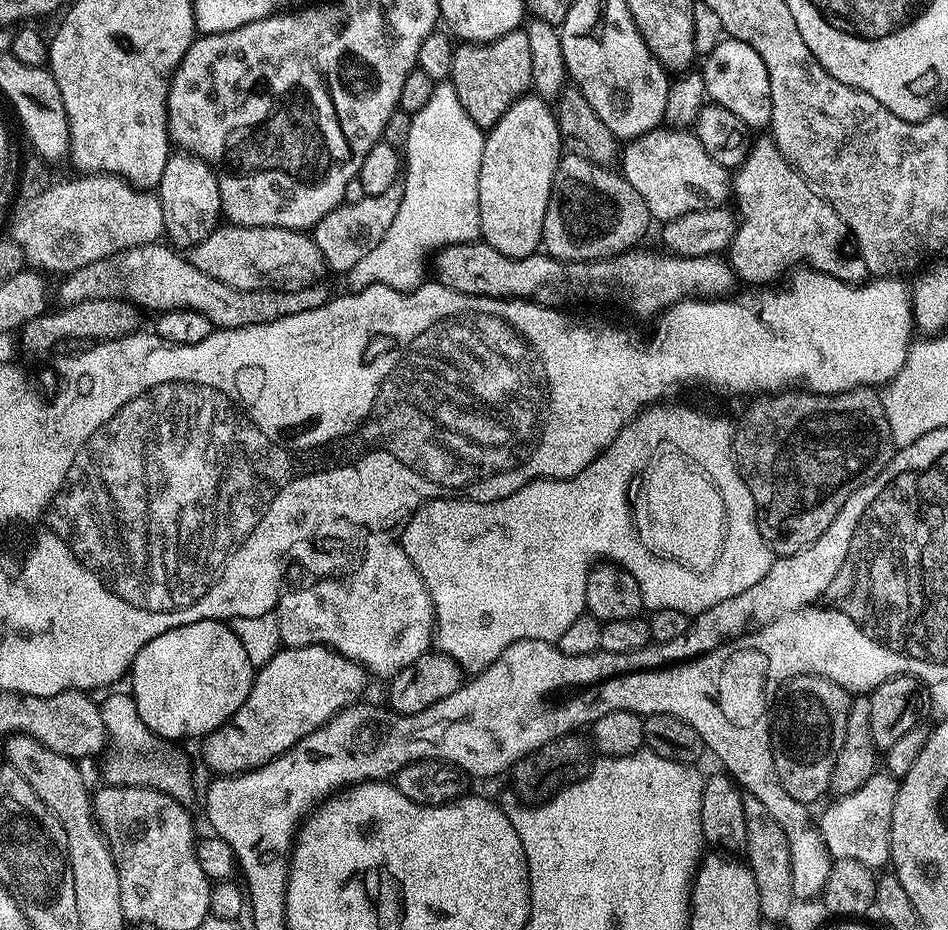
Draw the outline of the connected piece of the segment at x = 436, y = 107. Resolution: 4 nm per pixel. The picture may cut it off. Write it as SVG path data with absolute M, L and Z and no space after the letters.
M450 82L437 83L434 94L430 94L430 102L422 110L418 110L412 118L410 138L402 149L406 163L402 168L402 183L405 194L402 206L398 206L398 214L394 223L382 242L365 254L348 273L348 288L353 292L361 292L366 286L381 284L390 286L399 292L411 292L425 283L424 263L428 260L428 252L439 253L452 244L470 244L481 239L480 211L478 210L478 174L482 166L482 150L485 133L462 110L462 102L458 102L458 94Z

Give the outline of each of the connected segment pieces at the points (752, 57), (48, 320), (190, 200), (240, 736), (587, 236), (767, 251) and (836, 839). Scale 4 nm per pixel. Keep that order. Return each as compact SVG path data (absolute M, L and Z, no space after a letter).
M725 38L722 42L718 42L718 46L714 46L714 50L710 50L708 56L703 57L702 63L704 63L702 75L708 91L707 99L711 103L726 106L726 110L731 110L736 117L742 118L742 122L746 122L746 126L750 130L769 127L772 118L770 74L766 74L766 62L762 62L762 58L758 58L758 53L755 50L746 46L746 42Z
M94 298L60 308L58 312L45 311L43 316L34 318L29 324L19 329L18 338L22 343L23 351L25 348L28 352L48 352L51 348L55 349L64 340L81 342L121 340L123 336L130 336L141 327L141 309L123 298L115 300Z
M187 154L169 155L158 189L167 243L177 250L197 248L221 223L220 191L215 172L204 160Z
M302 644L298 648L281 647L279 652L266 662L264 668L255 673L252 689L242 702L238 711L233 712L226 723L219 724L213 732L203 737L204 764L210 771L216 772L217 777L238 776L241 772L252 772L269 764L274 758L278 758L290 746L294 746L306 734L318 730L336 713L349 704L355 704L361 699L364 692L365 669L361 668L354 660L348 660L338 652L322 644Z
M569 154L561 155L552 179L550 202L546 206L544 219L544 238L542 248L555 260L607 260L615 258L621 252L630 252L648 232L648 224L653 223L646 202L642 202L642 194L630 186L630 182L619 171L611 167L595 165L584 158Z
M757 139L748 152L746 162L735 169L734 200L737 200L744 210L745 220L743 216L732 239L732 247L728 249L726 256L733 273L739 279L741 276L746 283L768 284L771 280L778 279L783 272L791 273L797 266L804 265L813 272L824 272L827 276L845 282L860 282L869 275L863 258L858 254L847 256L844 253L844 239L847 241L850 233L842 222L838 210L834 210L830 202L823 200L819 192L789 164L788 159L778 150L775 140Z
M877 770L873 776L866 778L854 794L837 799L821 816L818 827L826 842L828 852L833 860L854 858L867 868L880 870L889 863L892 855L892 819L894 802L898 798L900 780L887 770Z

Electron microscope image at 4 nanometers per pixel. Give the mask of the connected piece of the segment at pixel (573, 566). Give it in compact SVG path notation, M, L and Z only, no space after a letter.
M657 402L637 412L616 435L614 442L610 442L607 450L596 456L594 462L590 462L590 466L586 466L586 470L576 476L563 481L532 480L526 486L522 486L522 490L514 490L514 494L490 504L479 504L477 500L463 498L430 500L425 507L417 508L412 513L410 522L403 525L398 539L406 554L411 556L430 594L432 606L436 609L434 644L439 651L454 657L461 669L479 670L490 666L490 662L494 662L494 658L498 658L498 654L502 654L506 646L519 640L559 641L560 635L570 626L570 622L585 615L586 578L599 558L617 562L631 574L634 582L638 582L638 590L642 590L645 609L652 612L682 610L682 614L686 614L689 618L695 618L698 613L710 610L710 606L718 606L718 602L726 602L726 598L734 598L734 594L750 590L750 586L766 578L766 570L770 570L774 557L756 525L754 498L750 498L750 490L746 482L742 482L732 457L733 421L718 420L703 416L692 408L679 408L676 404L664 403Z

